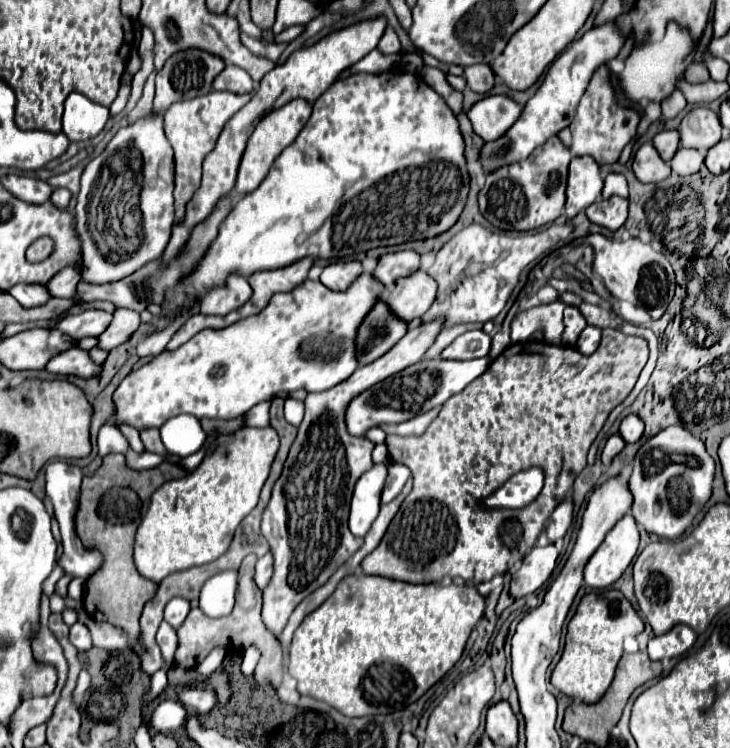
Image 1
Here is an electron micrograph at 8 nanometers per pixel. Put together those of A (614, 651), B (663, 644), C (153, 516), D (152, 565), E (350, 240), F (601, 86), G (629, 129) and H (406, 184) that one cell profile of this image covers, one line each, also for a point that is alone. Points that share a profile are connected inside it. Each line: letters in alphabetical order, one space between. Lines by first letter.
A
B
C D
E H
F G

